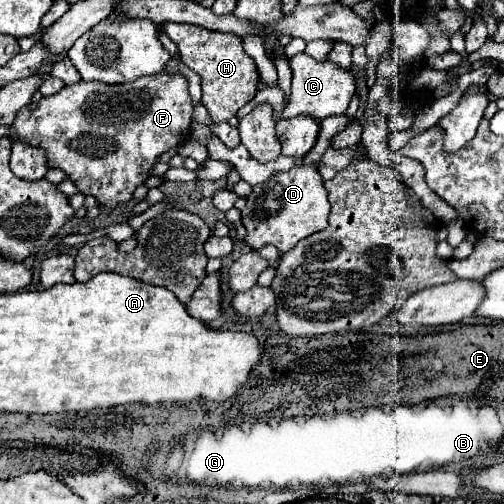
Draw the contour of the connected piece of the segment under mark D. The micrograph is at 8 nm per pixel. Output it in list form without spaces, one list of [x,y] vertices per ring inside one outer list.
[[[333,115],[321,121],[321,133],[315,143],[315,147],[307,153],[305,163],[293,167],[287,173],[279,173],[265,181],[263,185],[255,185],[251,195],[247,197],[247,205],[241,211],[241,223],[245,227],[245,243],[253,251],[259,251],[265,245],[275,245],[279,253],[287,253],[295,243],[309,237],[311,233],[323,231],[327,227],[329,217],[329,201],[327,191],[323,187],[323,179],[319,177],[319,171],[315,169],[315,161],[323,155],[325,149],[329,149],[333,135],[347,129],[351,125],[351,119],[347,115]]]

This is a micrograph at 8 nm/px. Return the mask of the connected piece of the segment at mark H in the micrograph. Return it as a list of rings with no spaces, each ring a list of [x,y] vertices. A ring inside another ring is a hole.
[[[163,23],[159,25],[159,31],[177,45],[181,61],[201,77],[201,103],[207,107],[213,121],[231,119],[245,103],[255,97],[259,87],[259,73],[255,61],[243,51],[241,37],[187,23]]]

